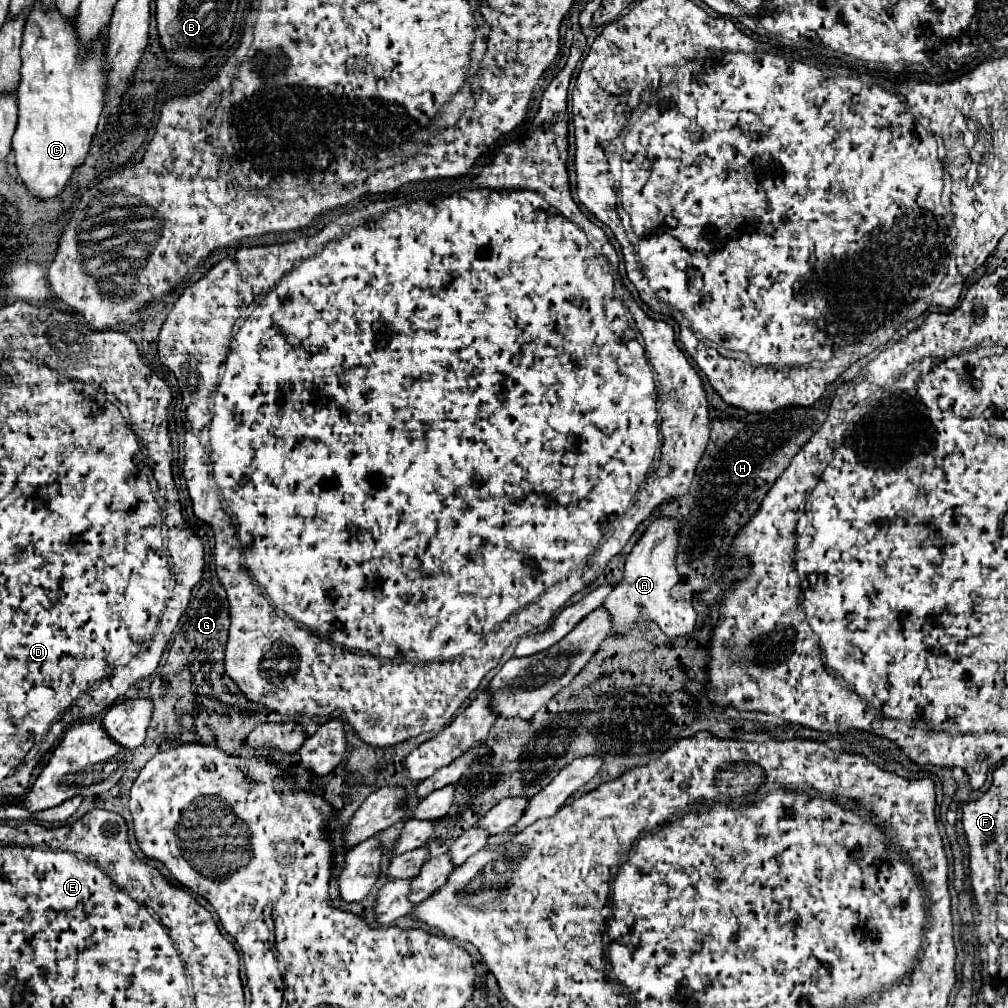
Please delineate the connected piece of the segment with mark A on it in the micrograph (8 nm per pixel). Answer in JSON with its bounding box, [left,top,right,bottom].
[604,517,696,639]

